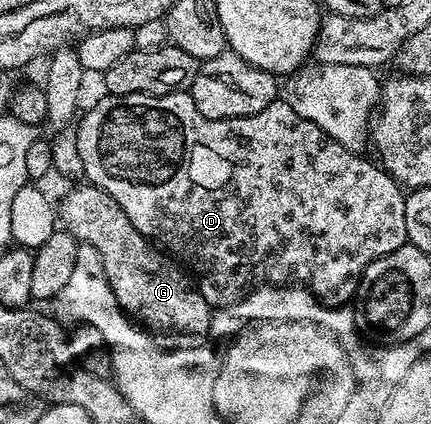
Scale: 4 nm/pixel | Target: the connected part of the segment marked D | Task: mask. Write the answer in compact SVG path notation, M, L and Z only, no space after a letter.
M190 93L177 94L130 94L117 96L107 94L100 102L95 102L87 111L82 111L75 130L75 150L83 165L83 174L90 185L101 188L121 204L121 212L133 220L133 228L141 232L152 243L158 244L168 255L174 256L194 277L201 296L212 308L232 306L265 285L281 286L298 284L311 291L320 302L327 306L345 306L354 299L355 289L363 278L363 269L374 260L408 245L405 232L405 190L395 179L387 175L382 166L362 158L362 153L347 150L337 140L330 138L317 124L297 116L293 108L282 100L270 102L261 112L244 118L222 118L209 120L197 112Z

